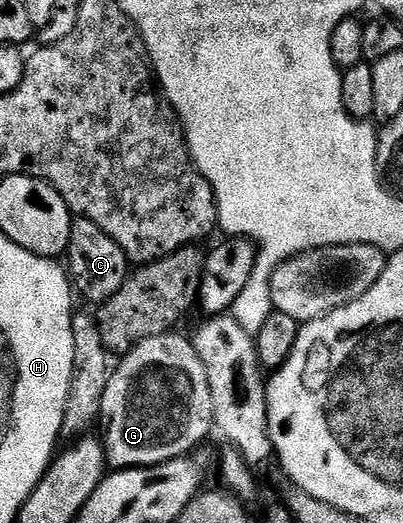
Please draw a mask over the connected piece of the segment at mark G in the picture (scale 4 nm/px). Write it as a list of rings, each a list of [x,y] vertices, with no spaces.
[[[177,332],[161,333],[152,339],[143,339],[138,344],[131,347],[130,352],[121,358],[122,361],[113,366],[110,378],[108,379],[108,387],[104,391],[104,399],[102,400],[102,415],[100,418],[100,426],[102,425],[102,433],[100,432],[100,440],[106,448],[106,463],[111,470],[120,469],[143,469],[149,465],[159,465],[165,461],[175,461],[177,457],[185,457],[193,454],[194,448],[205,439],[214,429],[214,416],[212,415],[212,387],[208,387],[208,371],[204,367],[204,363],[200,363],[200,355],[196,355],[194,350],[194,342],[189,336],[177,337]]]

